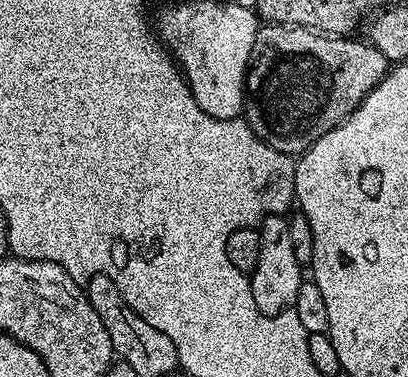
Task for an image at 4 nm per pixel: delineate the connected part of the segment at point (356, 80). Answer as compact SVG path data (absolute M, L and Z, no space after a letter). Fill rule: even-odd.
M264 23L253 42L243 105L243 116L253 134L273 146L273 150L281 150L295 158L308 152L321 137L329 134L329 130L351 116L355 107L385 79L389 71L389 61L381 50L355 39L329 36L314 32L312 28L296 28L293 24Z

